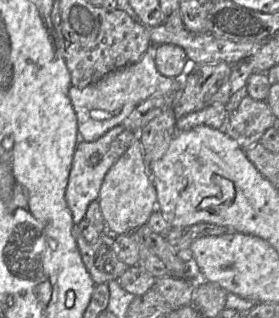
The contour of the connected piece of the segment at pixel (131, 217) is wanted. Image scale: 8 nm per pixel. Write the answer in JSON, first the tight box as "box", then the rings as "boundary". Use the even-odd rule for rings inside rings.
{"box":[98,133,157,235],"boundary":[[[138,133],[126,152],[117,159],[106,174],[100,188],[98,202],[107,232],[112,235],[128,234],[146,225],[157,207],[157,193],[143,157]]]}

